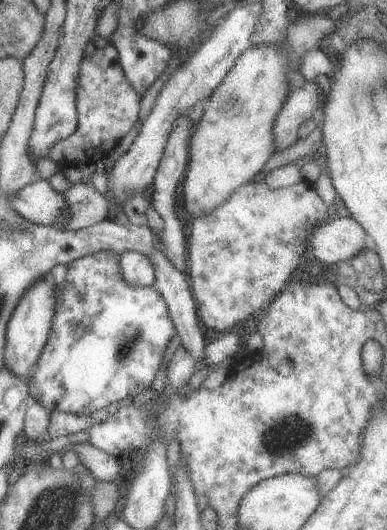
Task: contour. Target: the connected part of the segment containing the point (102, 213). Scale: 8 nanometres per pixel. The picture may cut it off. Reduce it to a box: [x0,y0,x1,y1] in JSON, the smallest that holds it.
[57,182,109,231]

